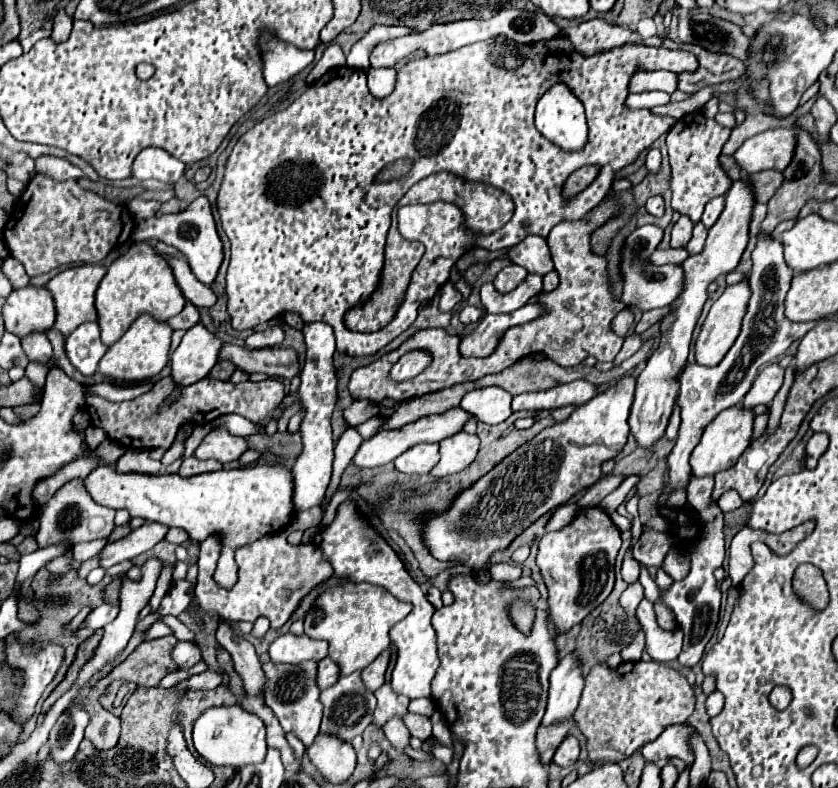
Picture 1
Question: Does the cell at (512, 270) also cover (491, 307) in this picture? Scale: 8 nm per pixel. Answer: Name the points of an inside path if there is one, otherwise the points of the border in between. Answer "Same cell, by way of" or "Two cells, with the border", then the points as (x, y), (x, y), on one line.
Two cells, with the border (493, 282), (500, 292), (511, 292), (522, 282), (526, 281), (529, 273)

